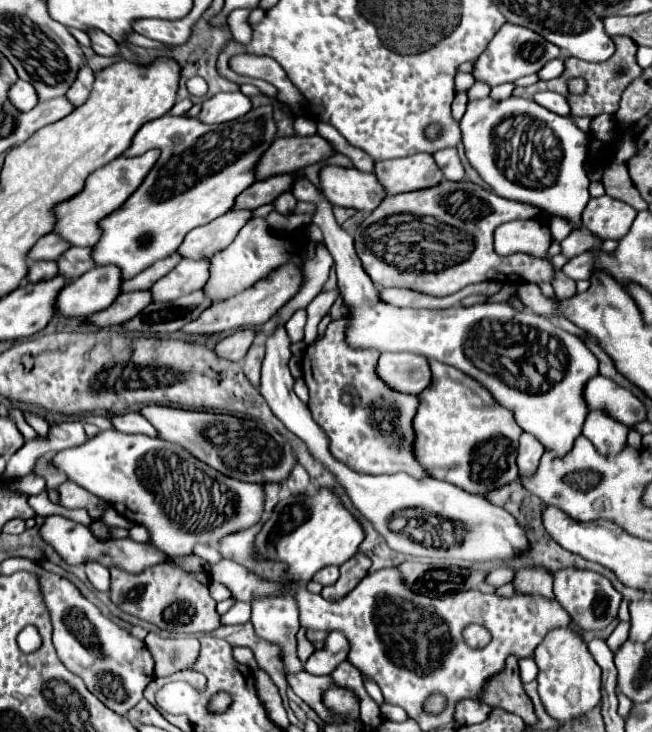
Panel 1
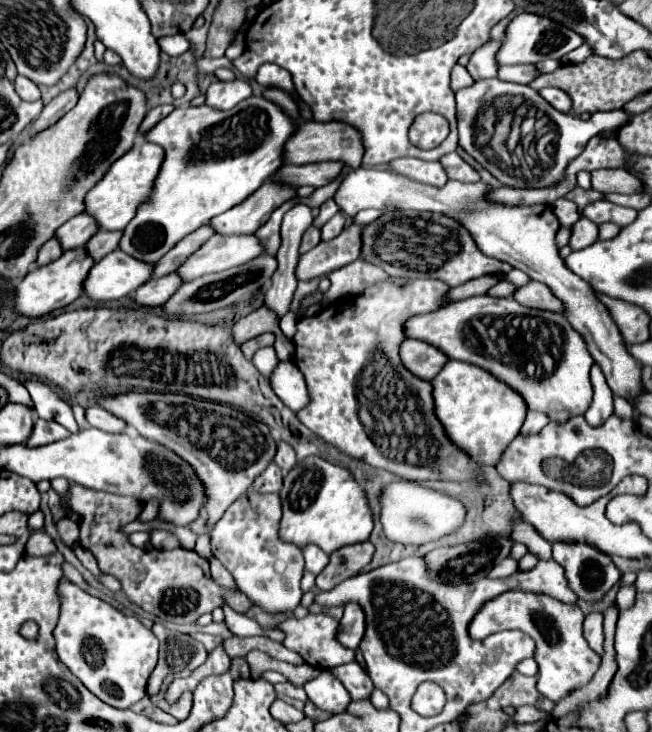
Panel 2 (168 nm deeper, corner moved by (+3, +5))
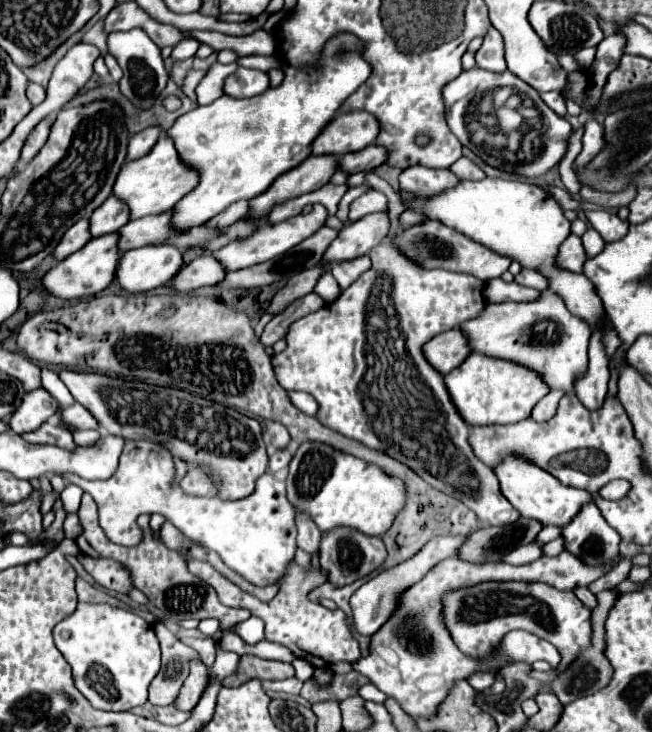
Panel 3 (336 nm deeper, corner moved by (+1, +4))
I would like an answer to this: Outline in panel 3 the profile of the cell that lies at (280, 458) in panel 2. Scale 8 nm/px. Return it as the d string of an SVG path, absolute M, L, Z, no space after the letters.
M264 423L264 427L266 427L266 431L270 433L270 437L272 437L272 445L276 447L276 449L286 449L288 445L290 445L290 433L286 431L286 427L282 427L280 423Z

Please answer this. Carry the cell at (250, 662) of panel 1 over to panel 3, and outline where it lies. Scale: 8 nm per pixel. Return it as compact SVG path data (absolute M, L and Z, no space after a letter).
M296 658L292 664L295 668L295 677L302 682L310 679L315 671L315 667L306 659Z

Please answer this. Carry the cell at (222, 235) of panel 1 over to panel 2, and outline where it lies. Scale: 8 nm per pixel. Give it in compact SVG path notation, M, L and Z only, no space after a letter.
M268 180L250 198L236 204L236 208L216 216L210 224L222 234L254 234L262 224L268 222L270 214L284 202L296 196L296 188Z

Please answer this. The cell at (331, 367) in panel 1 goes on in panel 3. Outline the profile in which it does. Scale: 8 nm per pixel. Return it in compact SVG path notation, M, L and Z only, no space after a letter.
M386 241L374 247L370 257L372 269L352 283L336 301L290 325L286 349L272 359L278 383L300 385L302 391L308 391L318 401L320 407L316 419L320 419L322 425L332 427L332 431L364 443L370 449L382 449L386 455L408 465L428 485L454 495L470 507L482 525L516 523L518 511L506 503L494 471L486 463L478 461L474 451L470 451L470 427L452 405L444 377L434 371L422 355L422 345L428 339L470 317L476 317L484 309L484 281L444 269L422 269L408 261L402 253L398 255L398 249Z

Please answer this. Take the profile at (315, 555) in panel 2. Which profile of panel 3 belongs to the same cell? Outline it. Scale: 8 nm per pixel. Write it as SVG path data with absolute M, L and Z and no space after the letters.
M296 511L296 525L298 525L298 547L304 549L308 555L318 553L322 533L320 533L318 527L312 523L312 519Z

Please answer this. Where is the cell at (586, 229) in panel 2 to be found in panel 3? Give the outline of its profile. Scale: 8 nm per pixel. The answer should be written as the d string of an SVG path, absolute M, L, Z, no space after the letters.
M588 227L588 231L582 235L582 245L584 245L584 249L586 249L586 255L588 255L588 257L594 257L594 255L598 255L598 253L602 251L604 239L600 237L600 233L598 233L596 229Z

